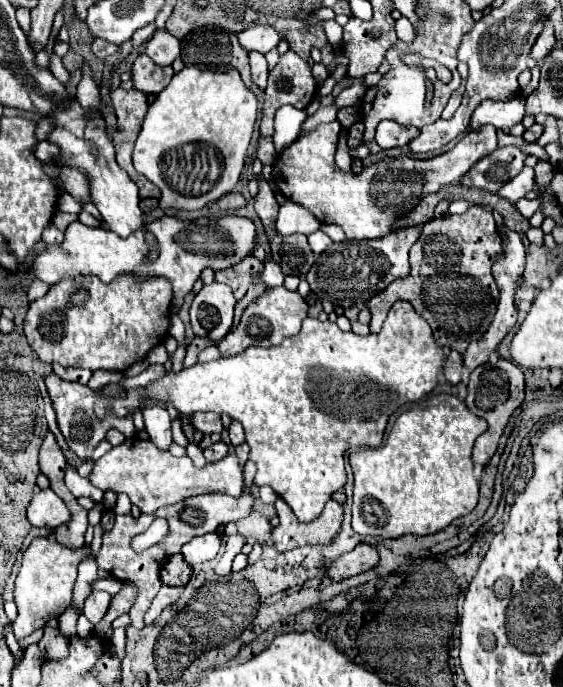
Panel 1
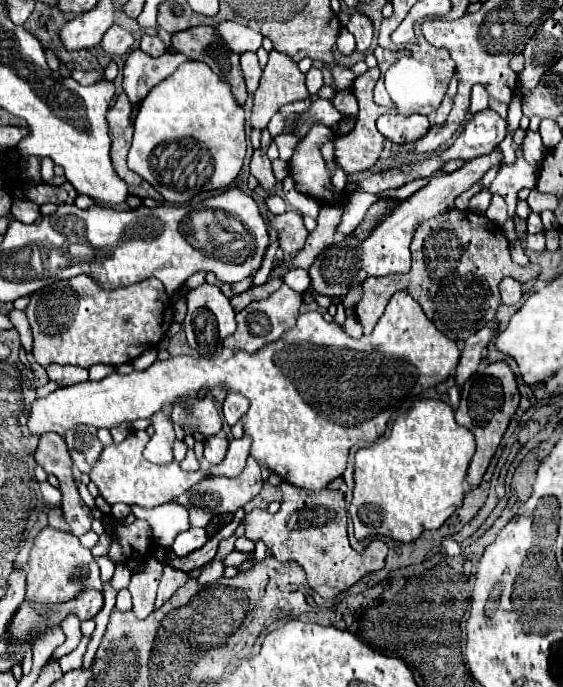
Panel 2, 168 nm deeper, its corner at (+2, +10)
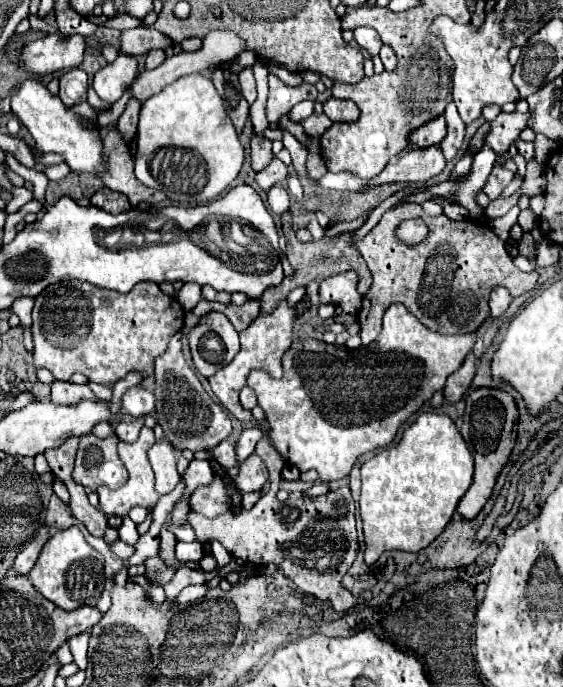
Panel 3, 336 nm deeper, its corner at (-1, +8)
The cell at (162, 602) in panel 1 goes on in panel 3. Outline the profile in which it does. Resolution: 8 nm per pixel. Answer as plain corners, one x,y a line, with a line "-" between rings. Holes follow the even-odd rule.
181,566
175,574
175,578
171,582
165,584
165,594
169,600
173,600
185,586
191,584
205,584
207,582
207,574
203,570
193,570
187,566

